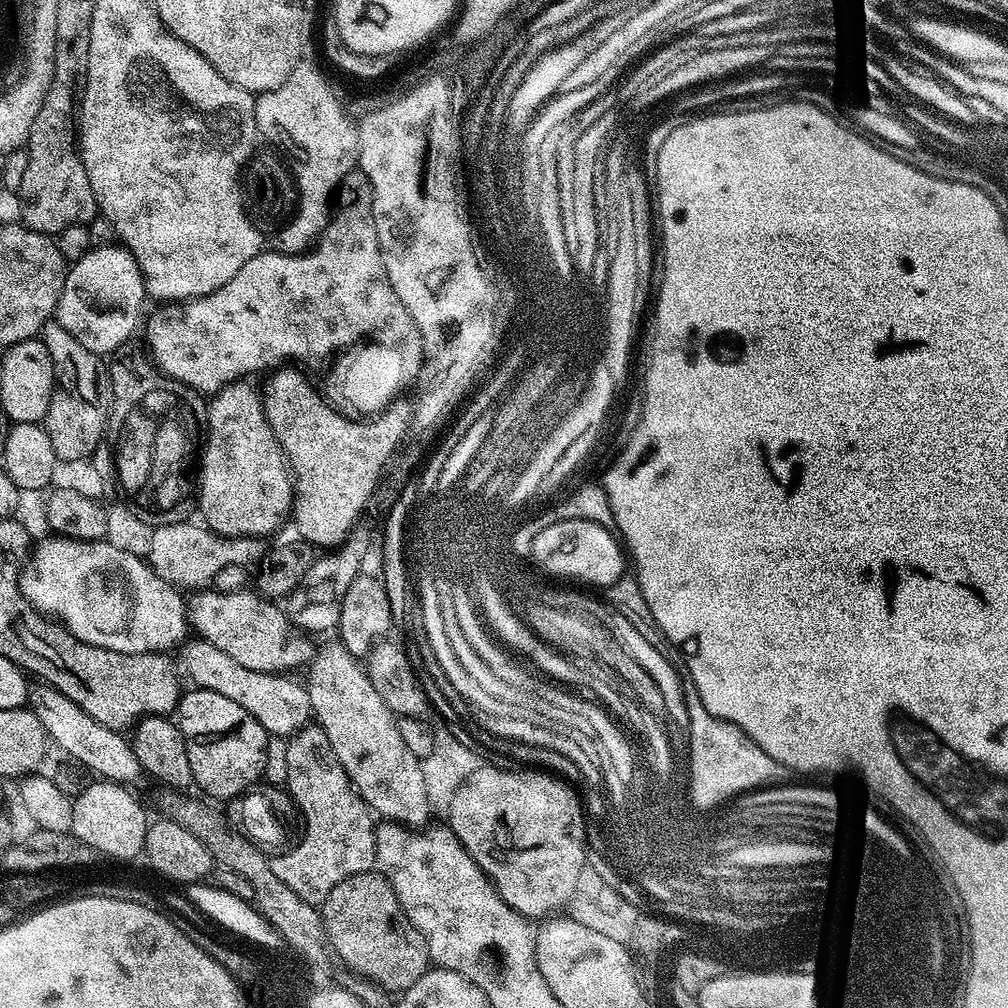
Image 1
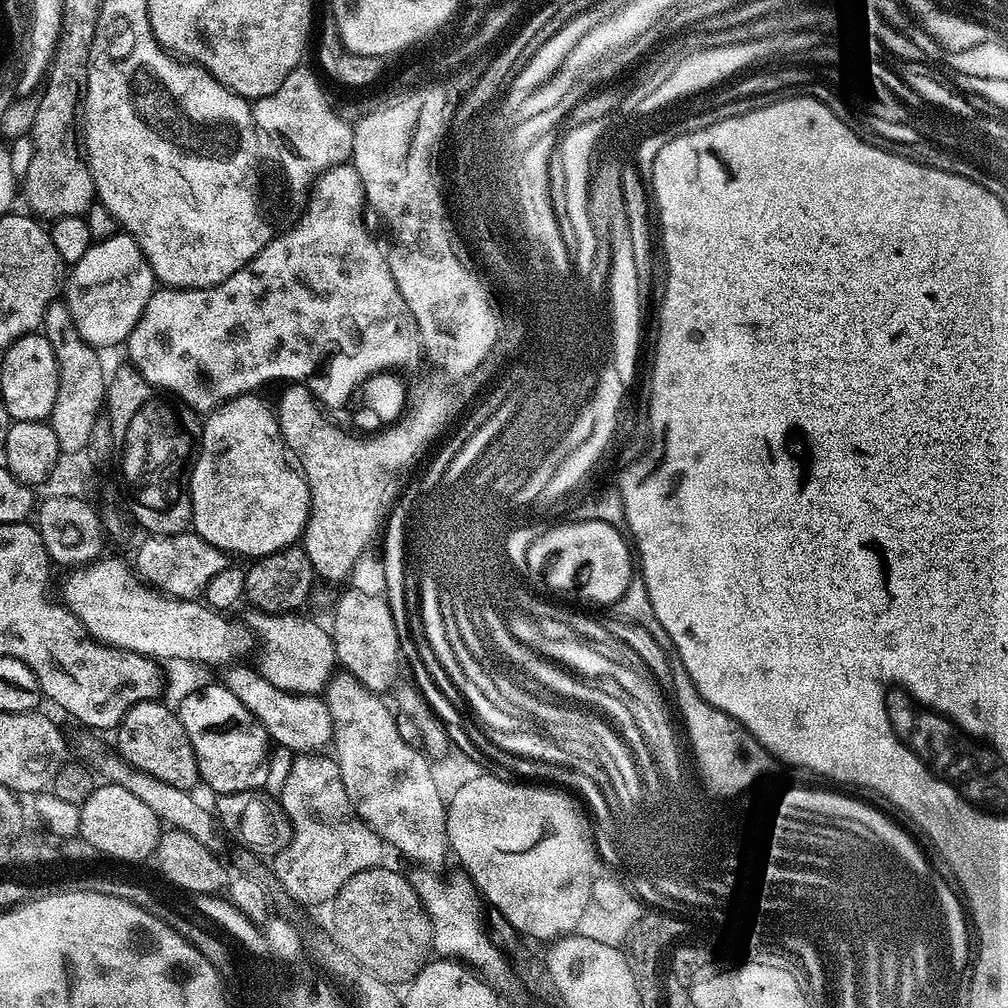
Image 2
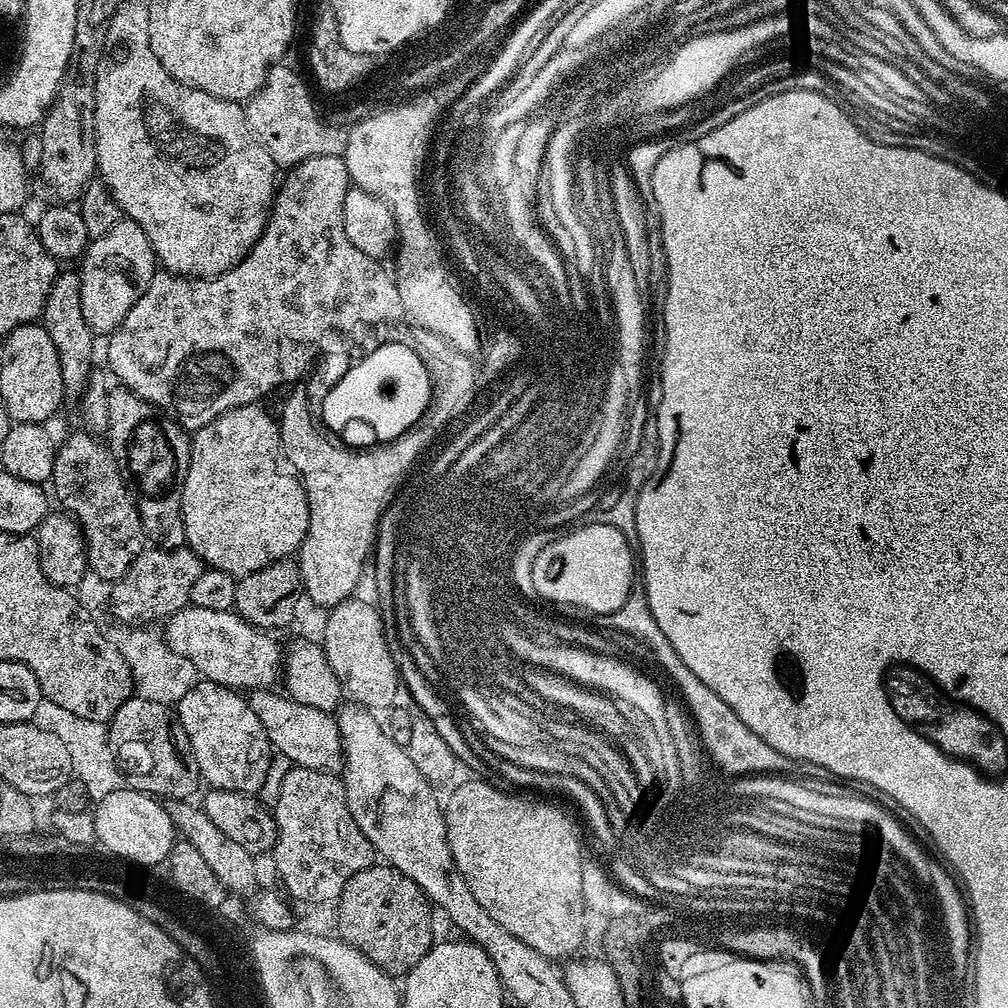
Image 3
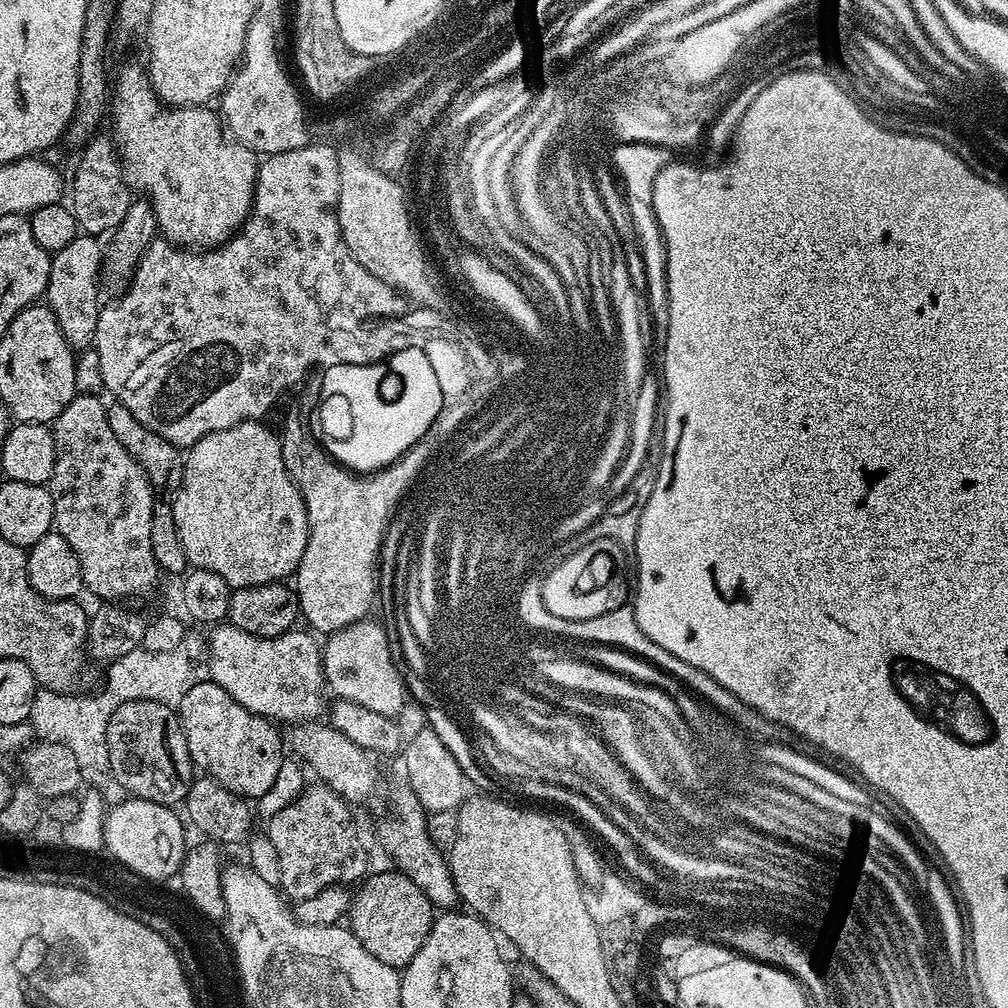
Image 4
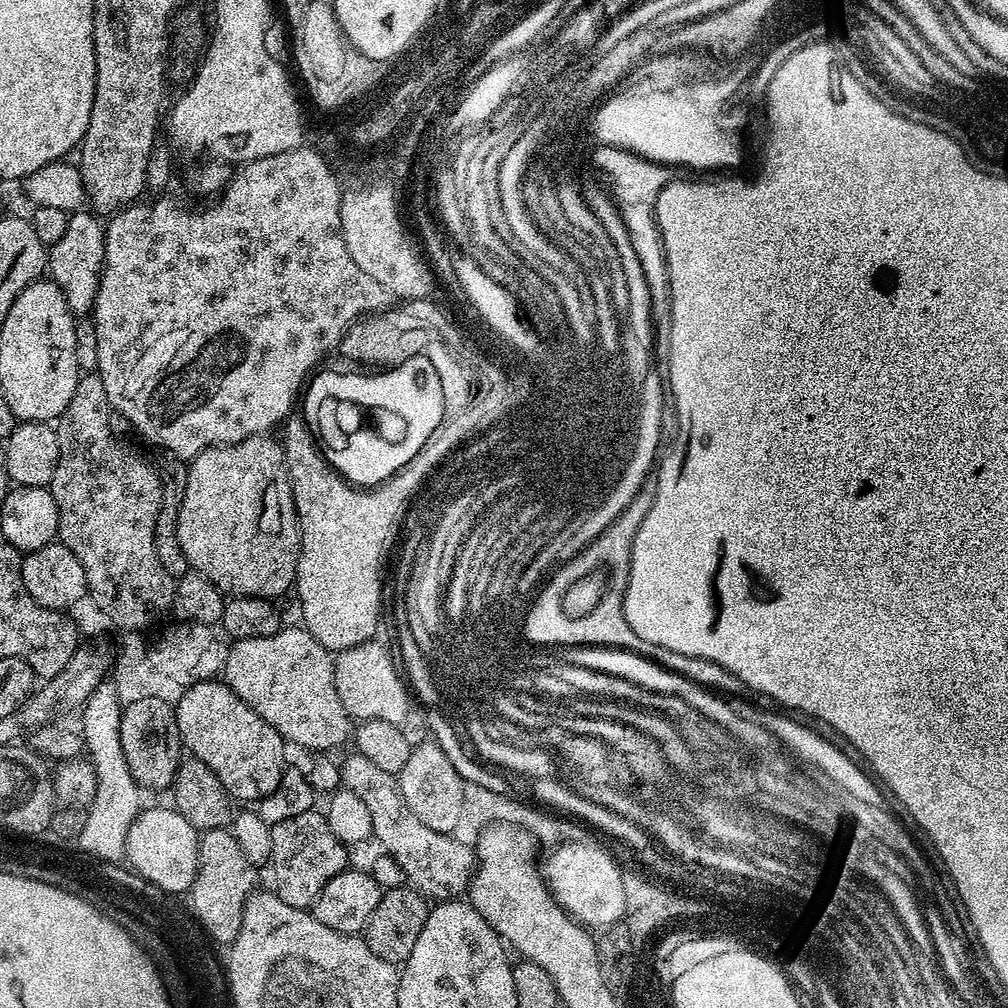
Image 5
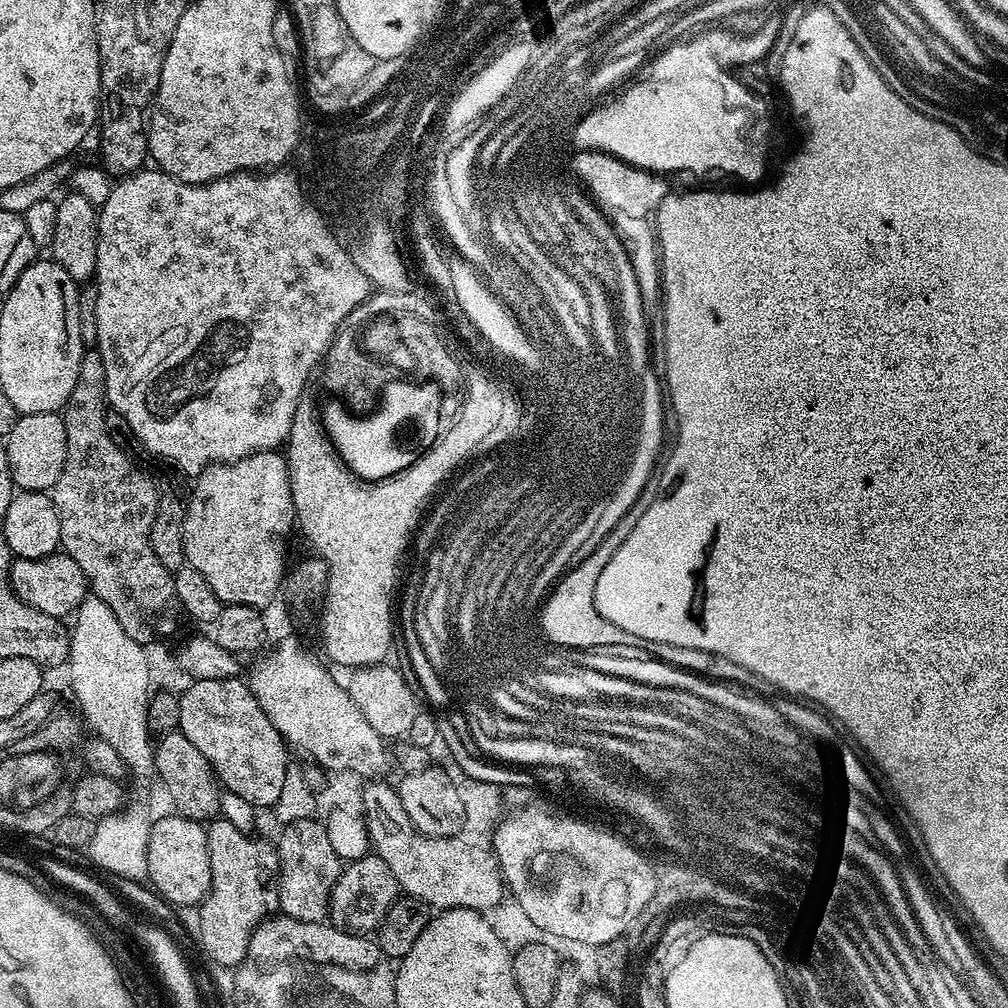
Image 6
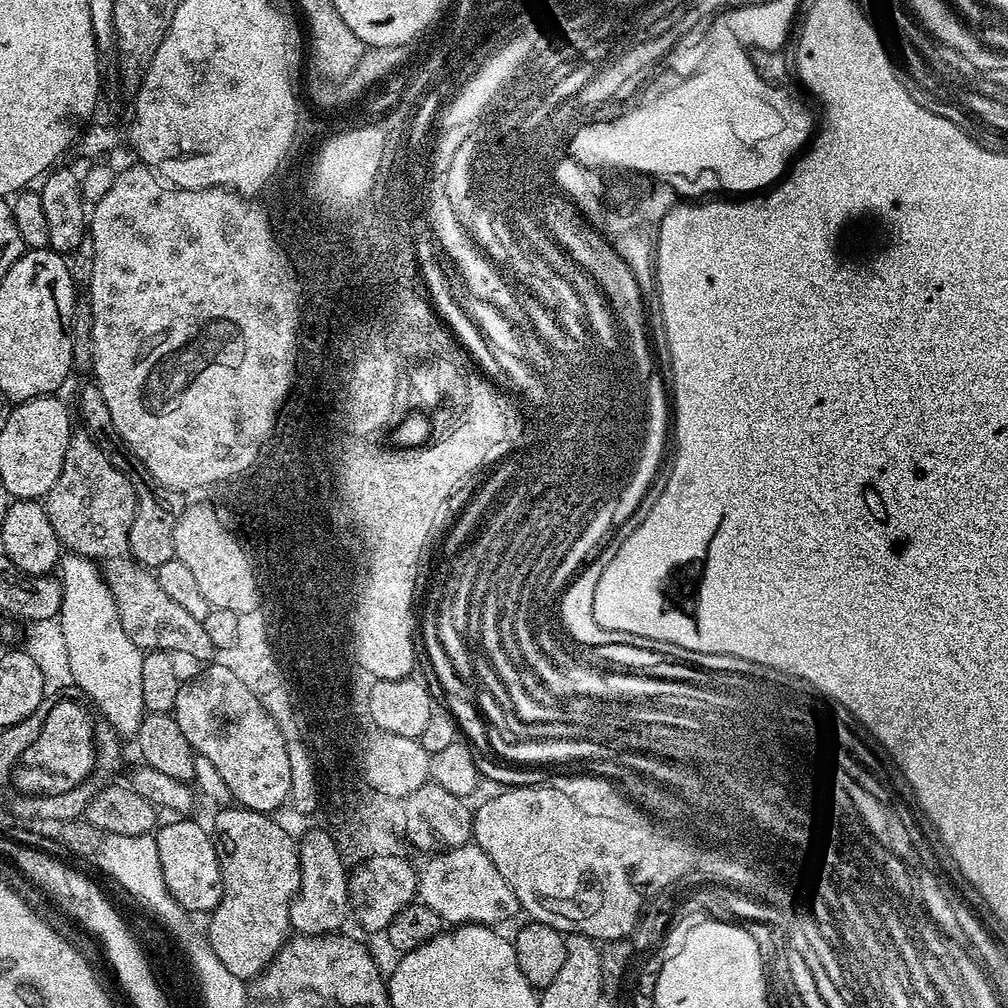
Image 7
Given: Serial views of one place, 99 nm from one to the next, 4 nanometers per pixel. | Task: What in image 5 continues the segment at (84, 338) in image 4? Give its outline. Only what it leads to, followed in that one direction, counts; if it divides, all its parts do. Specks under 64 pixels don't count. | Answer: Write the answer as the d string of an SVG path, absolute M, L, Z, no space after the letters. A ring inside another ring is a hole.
M77 210L68 217L62 238L54 242L46 252L46 272L60 287L73 316L83 318L96 306L100 289L100 276L104 273L104 230L101 217L88 210Z

